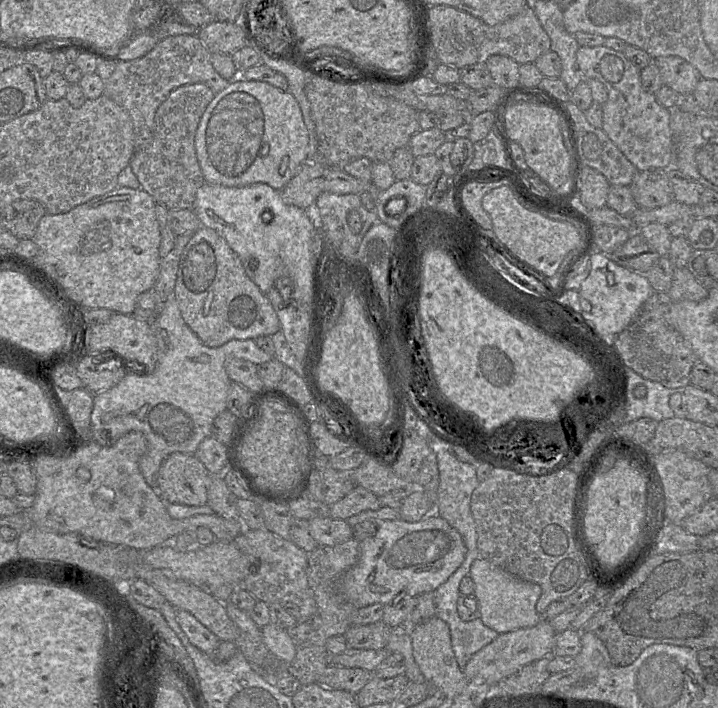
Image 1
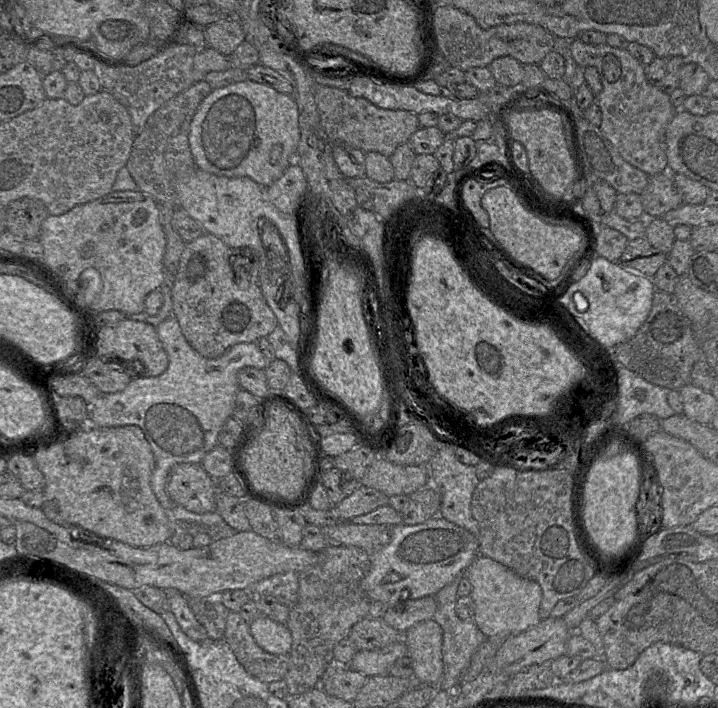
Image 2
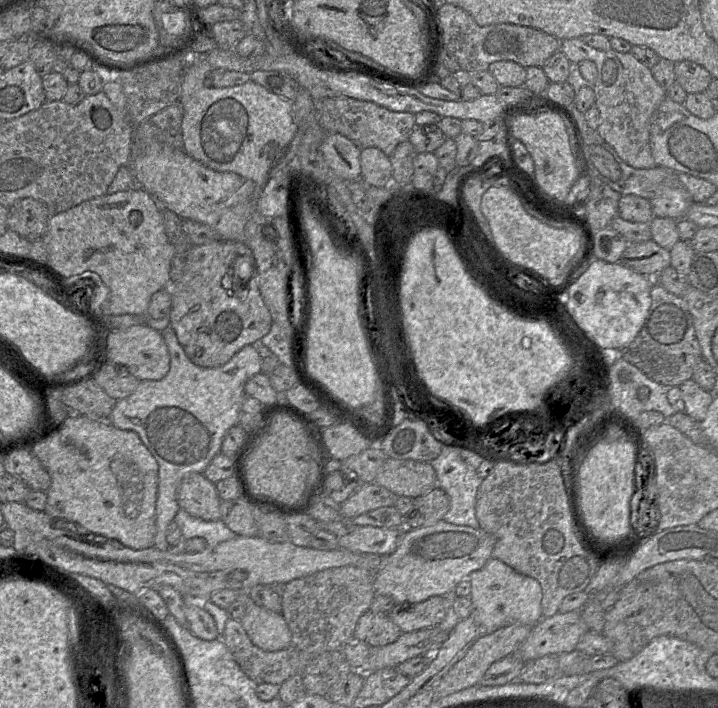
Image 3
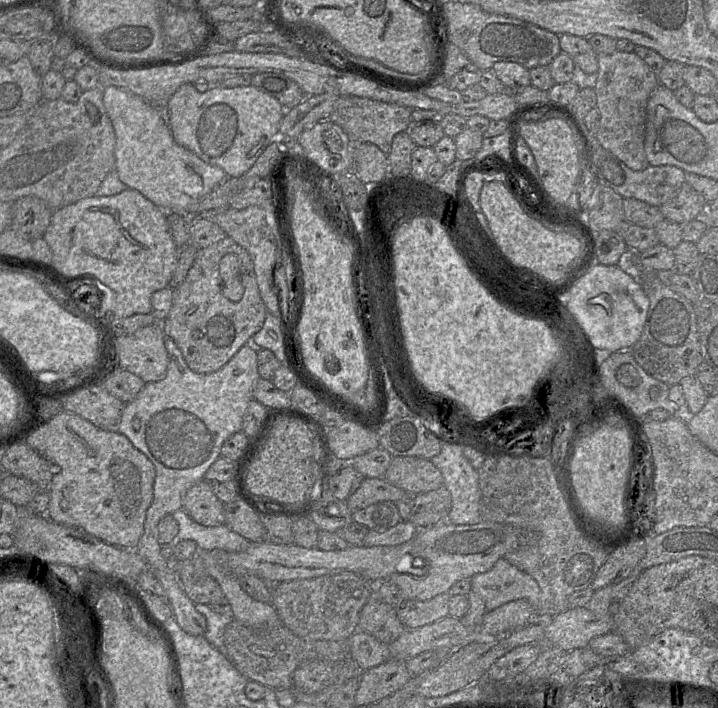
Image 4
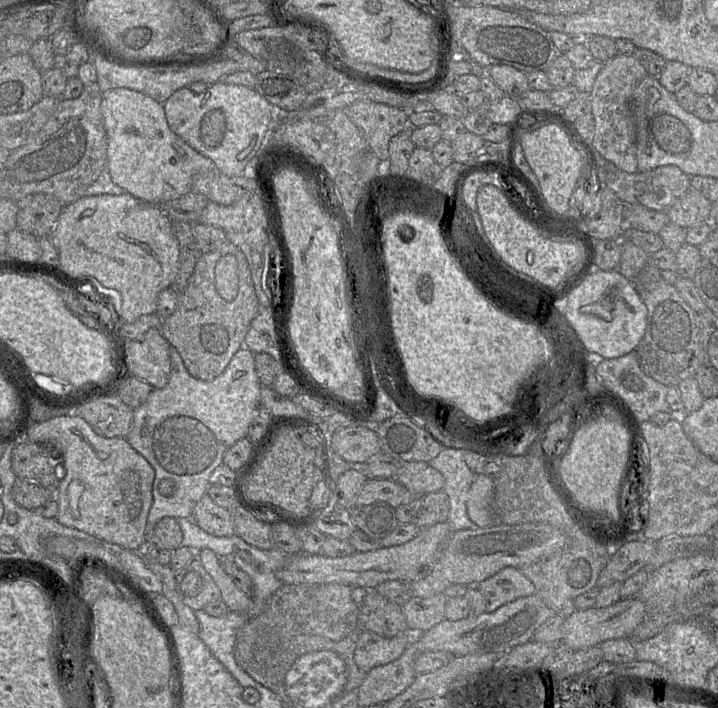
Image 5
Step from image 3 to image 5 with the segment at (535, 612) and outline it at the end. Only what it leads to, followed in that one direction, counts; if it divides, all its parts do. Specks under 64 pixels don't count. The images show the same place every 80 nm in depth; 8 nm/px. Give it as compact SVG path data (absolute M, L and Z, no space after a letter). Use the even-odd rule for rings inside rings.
M506 567L476 586L487 601L488 613L518 598L536 594L534 584L514 567Z

